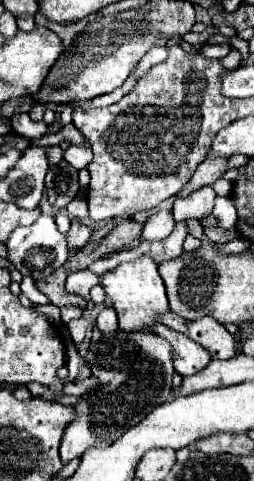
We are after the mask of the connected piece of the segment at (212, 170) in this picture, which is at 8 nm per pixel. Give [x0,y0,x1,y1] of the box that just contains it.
[179,158,229,198]

